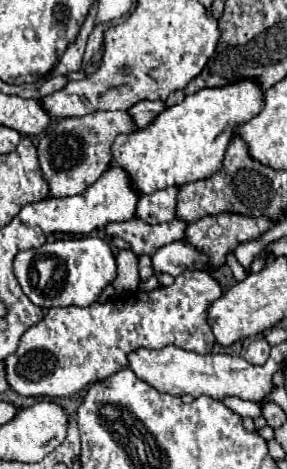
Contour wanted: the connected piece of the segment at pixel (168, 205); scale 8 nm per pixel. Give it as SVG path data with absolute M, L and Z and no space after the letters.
M170 186L148 196L140 196L136 216L148 224L170 222L176 218L176 196L178 186Z

